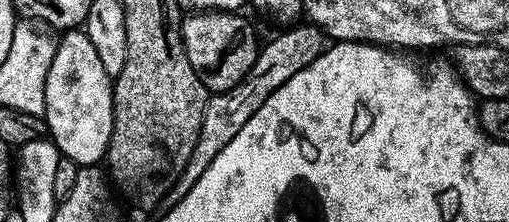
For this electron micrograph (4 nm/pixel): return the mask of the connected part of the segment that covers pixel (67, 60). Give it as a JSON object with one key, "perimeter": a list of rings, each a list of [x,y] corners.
{"perimeter":[[[85,29],[65,31],[57,39],[44,100],[46,128],[59,155],[72,159],[79,168],[99,165],[105,159],[114,127],[114,87],[112,76],[104,72],[104,64],[100,64],[100,56],[92,48]]]}

